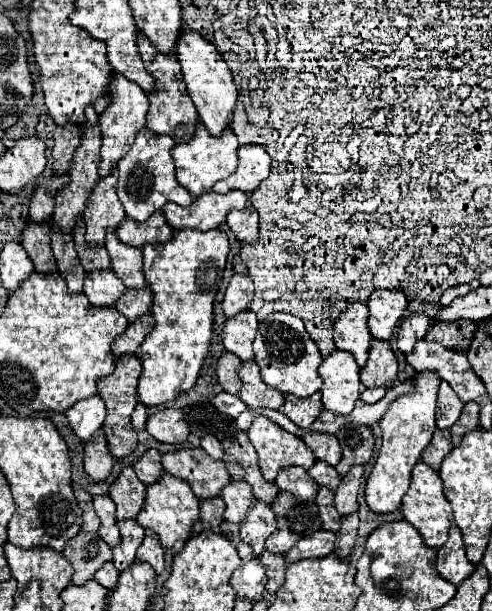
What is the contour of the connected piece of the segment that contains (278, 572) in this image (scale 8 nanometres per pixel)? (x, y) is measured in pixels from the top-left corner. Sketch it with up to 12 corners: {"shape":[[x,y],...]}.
{"shape":[[269,551],[259,555],[265,567],[267,593],[285,583],[285,559]]}

